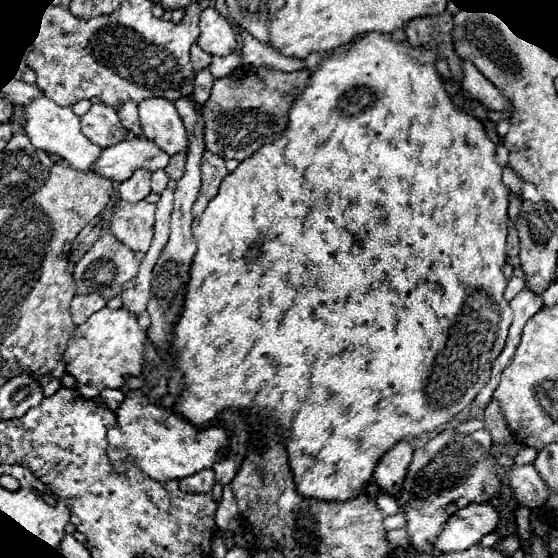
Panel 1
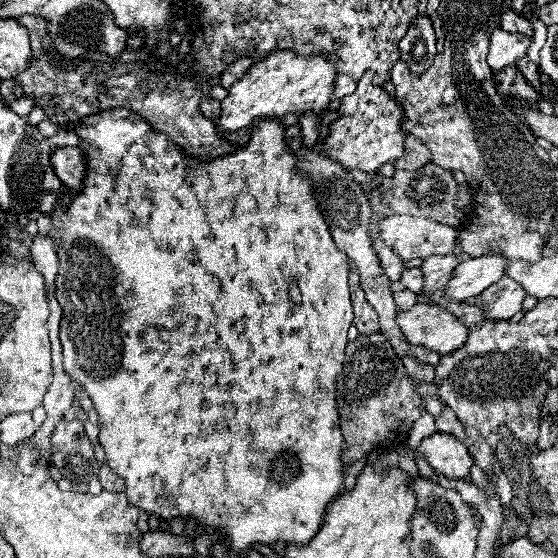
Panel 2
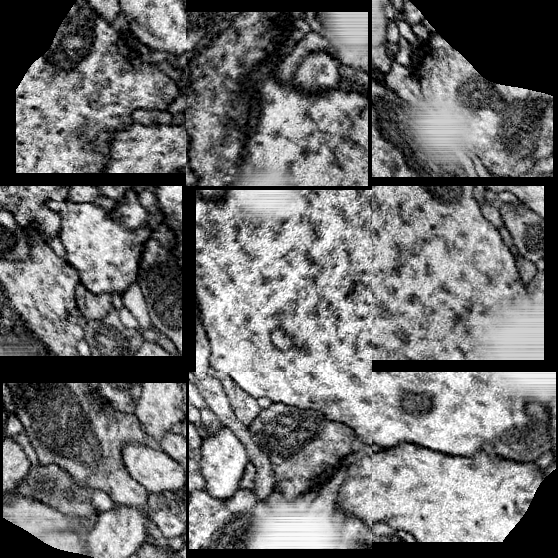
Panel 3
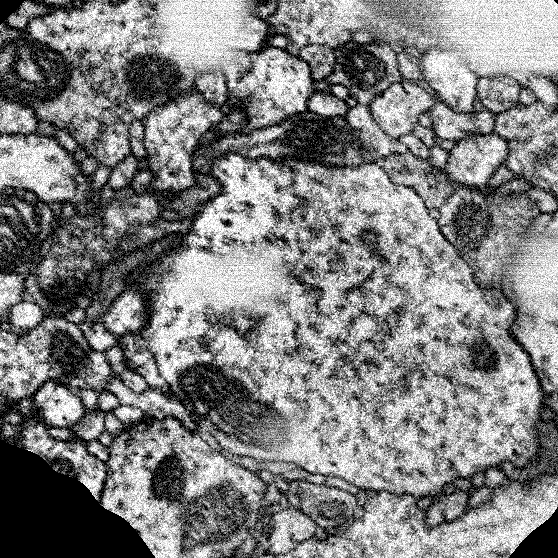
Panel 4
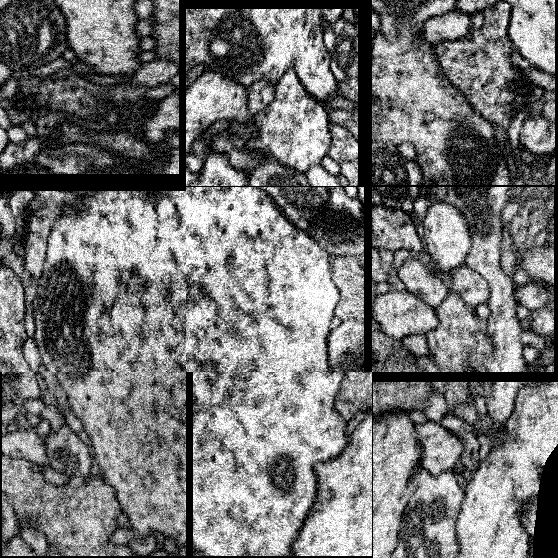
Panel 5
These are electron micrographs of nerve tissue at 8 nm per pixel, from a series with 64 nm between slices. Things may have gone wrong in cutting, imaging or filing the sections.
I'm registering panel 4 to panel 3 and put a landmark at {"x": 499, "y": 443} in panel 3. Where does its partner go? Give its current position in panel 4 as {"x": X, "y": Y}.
{"x": 534, "y": 420}

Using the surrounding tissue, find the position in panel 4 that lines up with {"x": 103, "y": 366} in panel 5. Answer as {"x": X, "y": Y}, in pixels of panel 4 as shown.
{"x": 291, "y": 407}

